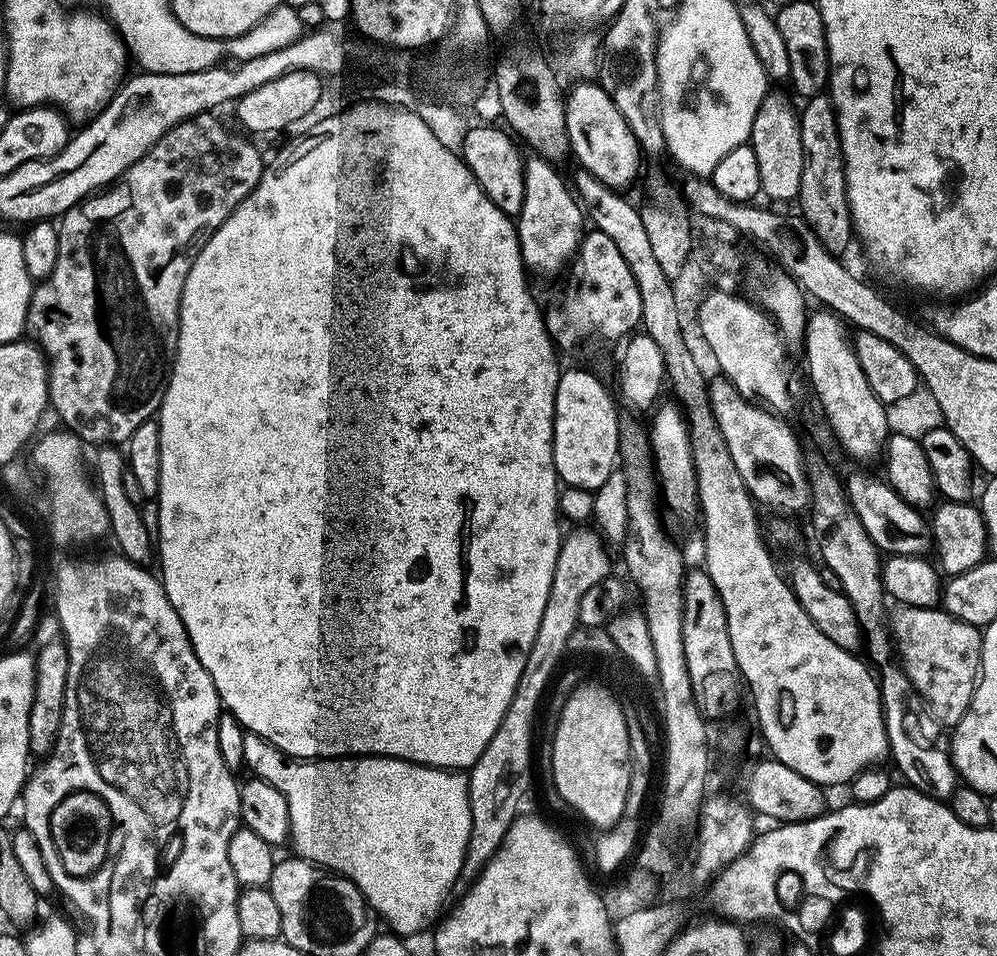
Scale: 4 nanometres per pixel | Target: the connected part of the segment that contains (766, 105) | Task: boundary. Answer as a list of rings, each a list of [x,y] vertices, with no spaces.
[[[775,90],[765,93],[758,106],[758,114],[754,114],[750,143],[754,158],[758,158],[760,189],[763,195],[774,200],[795,201],[800,194],[802,178],[802,134],[797,105],[792,105],[793,97],[789,96]]]

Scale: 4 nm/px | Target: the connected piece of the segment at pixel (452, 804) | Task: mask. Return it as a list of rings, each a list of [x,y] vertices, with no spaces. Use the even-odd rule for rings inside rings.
[[[251,734],[244,737],[242,754],[246,768],[252,771],[249,773],[270,782],[286,800],[290,844],[296,847],[295,855],[299,859],[310,860],[351,883],[353,880],[355,891],[360,891],[369,909],[401,938],[418,935],[441,915],[440,907],[448,891],[455,886],[456,879],[461,879],[472,833],[468,777],[463,771],[429,768],[427,764],[413,764],[411,760],[390,756],[317,758],[301,762],[266,742],[266,738]]]

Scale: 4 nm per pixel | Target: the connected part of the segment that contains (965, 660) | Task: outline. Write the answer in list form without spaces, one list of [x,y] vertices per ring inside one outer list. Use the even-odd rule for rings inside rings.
[[[900,606],[895,610],[896,617],[892,620],[892,628],[896,631],[894,652],[900,655],[900,660],[904,663],[903,675],[907,683],[916,687],[917,694],[924,699],[924,704],[934,719],[941,720],[947,726],[955,726],[966,714],[976,689],[980,674],[981,629],[939,607]]]

